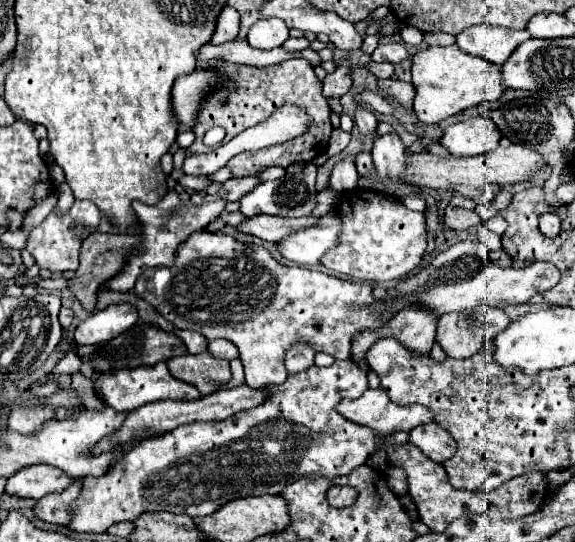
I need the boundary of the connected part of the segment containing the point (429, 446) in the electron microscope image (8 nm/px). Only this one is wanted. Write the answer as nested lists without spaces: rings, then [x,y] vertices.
[[[429,422],[423,426],[417,426],[411,432],[411,442],[421,448],[431,460],[435,462],[447,462],[449,458],[453,458],[457,444],[451,438],[451,434],[447,430],[443,430],[439,424]]]

